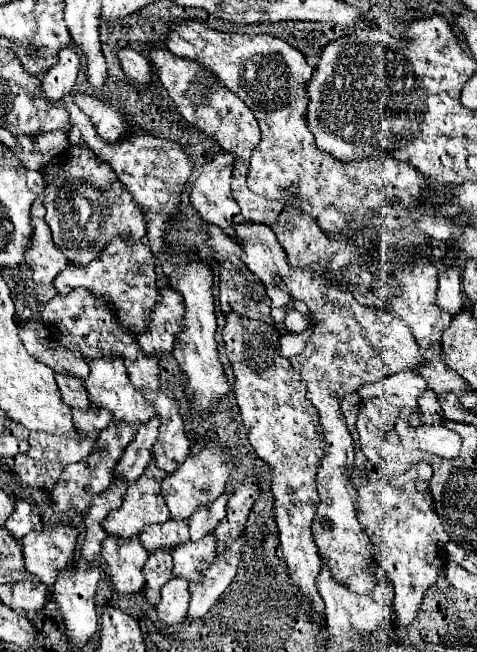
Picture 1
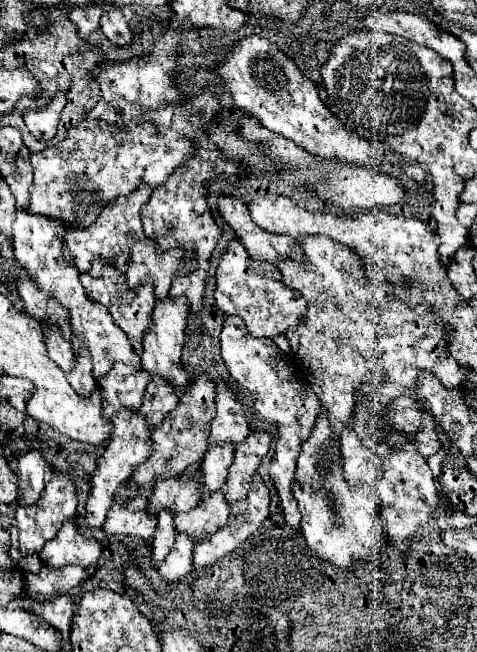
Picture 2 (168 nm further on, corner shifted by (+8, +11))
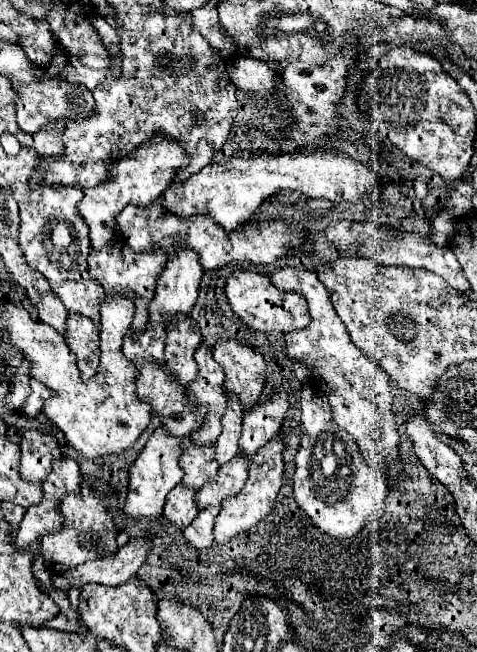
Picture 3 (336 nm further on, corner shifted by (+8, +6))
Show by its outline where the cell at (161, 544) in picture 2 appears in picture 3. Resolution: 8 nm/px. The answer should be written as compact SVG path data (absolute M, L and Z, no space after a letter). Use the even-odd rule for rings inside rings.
M176 486L166 498L162 514L166 520L170 520L170 524L176 530L184 530L186 526L182 520L192 520L198 514L194 502L194 490L184 490L182 486Z

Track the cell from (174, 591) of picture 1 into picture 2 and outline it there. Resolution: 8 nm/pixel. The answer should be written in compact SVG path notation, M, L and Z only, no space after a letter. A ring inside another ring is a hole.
M178 533L176 545L160 565L160 575L168 581L176 581L178 577L184 577L186 571L192 571L192 547L194 541L190 537L184 537L184 533Z

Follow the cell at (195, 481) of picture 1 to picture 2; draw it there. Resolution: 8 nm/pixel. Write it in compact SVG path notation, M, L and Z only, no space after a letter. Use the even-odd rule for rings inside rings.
M220 381L216 385L216 417L210 429L212 433L208 437L208 443L230 441L238 445L240 441L244 441L244 437L250 435L242 403L238 401L238 395L226 385L226 381Z

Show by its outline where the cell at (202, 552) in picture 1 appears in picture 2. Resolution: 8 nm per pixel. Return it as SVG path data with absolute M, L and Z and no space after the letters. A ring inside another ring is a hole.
M218 489L212 493L212 497L204 497L196 509L190 509L188 513L176 513L176 531L188 533L194 537L194 541L200 541L216 533L228 521L228 513L230 507L224 501L224 489Z

